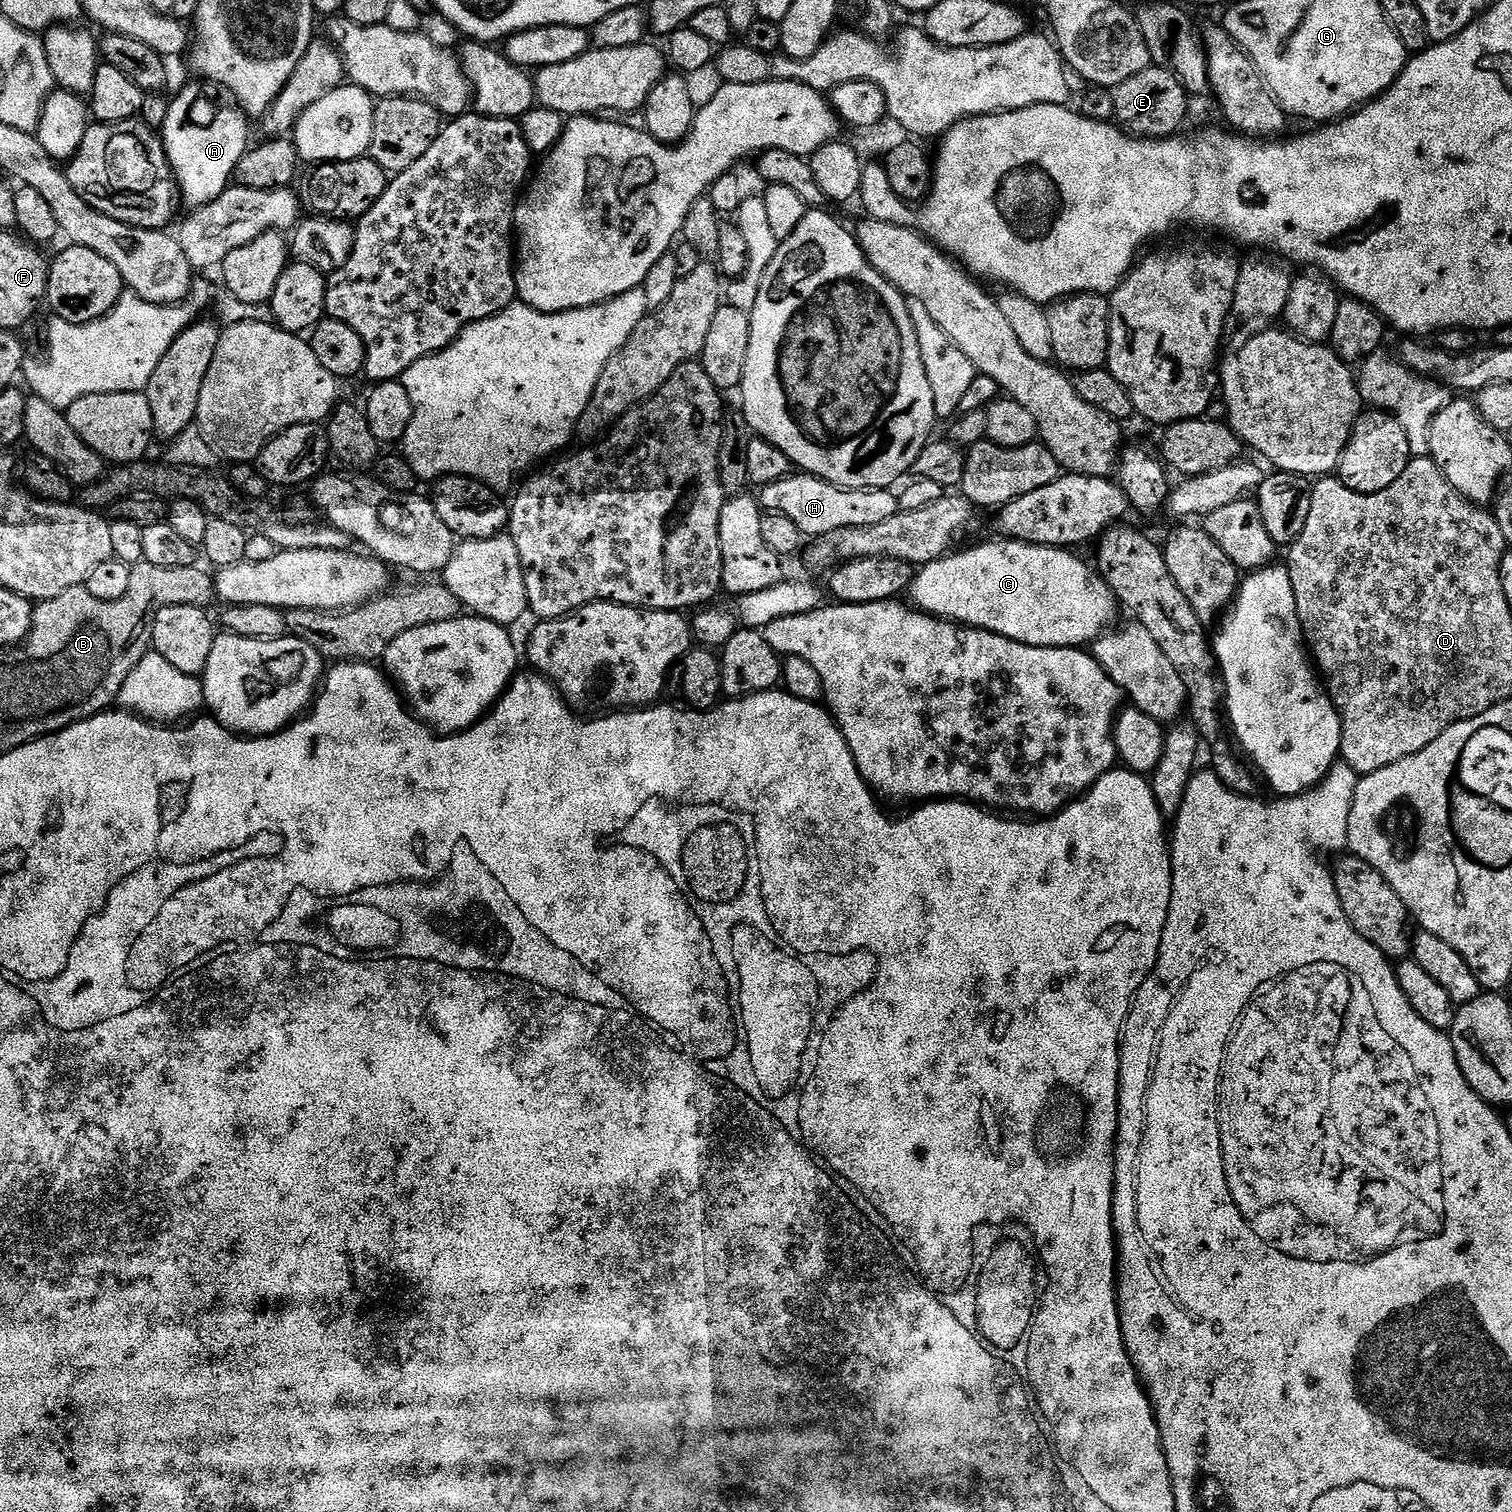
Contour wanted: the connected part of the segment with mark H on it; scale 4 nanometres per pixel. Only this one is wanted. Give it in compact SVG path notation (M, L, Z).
M793 474L759 489L758 503L764 512L786 514L805 538L819 538L834 530L878 526L900 511L900 497L887 488L840 488L819 476Z

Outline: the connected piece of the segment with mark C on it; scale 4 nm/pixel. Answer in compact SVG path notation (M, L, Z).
M996 538L993 544L980 544L977 548L960 551L953 551L940 560L925 564L915 573L910 597L911 603L921 612L971 628L984 628L987 632L1043 648L1091 645L1117 623L1118 601L1112 588L1093 565L1091 568L1086 561L1079 560L1075 551L1023 544L1011 538Z

